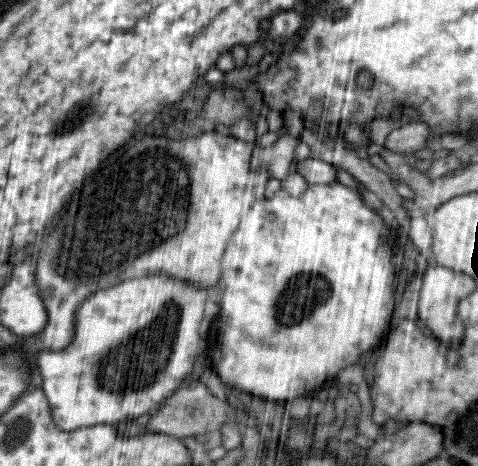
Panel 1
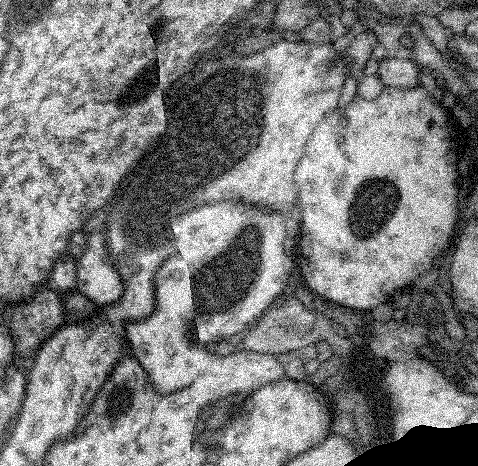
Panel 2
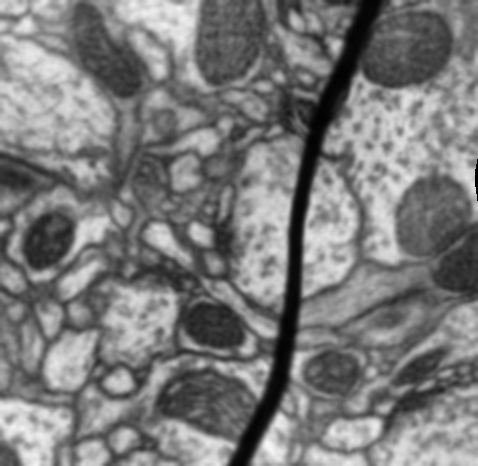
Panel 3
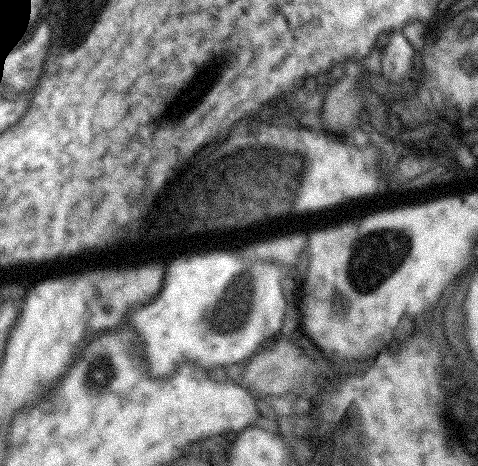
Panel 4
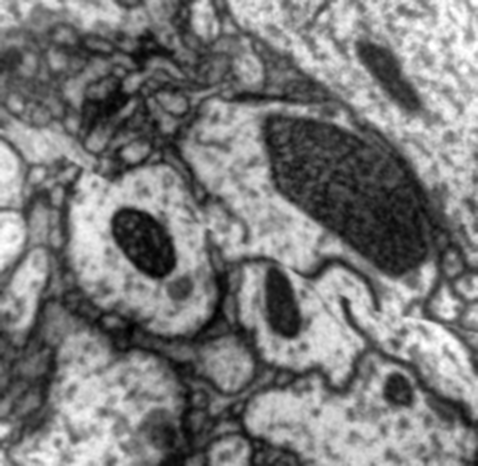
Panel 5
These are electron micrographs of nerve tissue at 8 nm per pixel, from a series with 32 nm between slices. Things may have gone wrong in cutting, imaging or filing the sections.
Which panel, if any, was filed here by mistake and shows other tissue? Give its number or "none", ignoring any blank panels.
3

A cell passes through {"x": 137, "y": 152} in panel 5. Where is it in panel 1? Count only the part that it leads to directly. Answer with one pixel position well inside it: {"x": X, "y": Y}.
{"x": 316, "y": 171}

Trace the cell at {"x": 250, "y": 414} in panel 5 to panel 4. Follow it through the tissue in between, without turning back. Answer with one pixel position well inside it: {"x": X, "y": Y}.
{"x": 102, "y": 434}

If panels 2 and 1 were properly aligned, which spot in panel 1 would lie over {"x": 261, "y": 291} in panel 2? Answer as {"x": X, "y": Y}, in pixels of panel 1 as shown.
{"x": 173, "y": 370}

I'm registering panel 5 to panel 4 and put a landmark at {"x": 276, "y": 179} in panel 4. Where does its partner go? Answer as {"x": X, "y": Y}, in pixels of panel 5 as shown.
{"x": 293, "y": 142}

